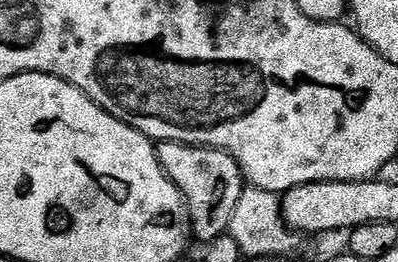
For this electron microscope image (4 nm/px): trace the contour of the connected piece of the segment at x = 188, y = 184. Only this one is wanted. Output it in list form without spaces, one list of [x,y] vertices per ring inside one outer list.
[[[182,142],[156,143],[157,159],[167,176],[179,188],[189,206],[191,234],[201,244],[215,240],[228,231],[235,204],[243,189],[239,164],[230,154],[210,146],[188,146]]]

